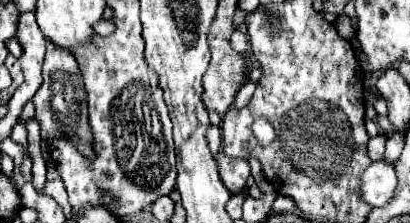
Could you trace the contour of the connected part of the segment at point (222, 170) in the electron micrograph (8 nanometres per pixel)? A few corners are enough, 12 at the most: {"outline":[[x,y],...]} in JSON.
{"outline":[[217,152],[219,178],[231,194],[245,190],[247,160]]}

